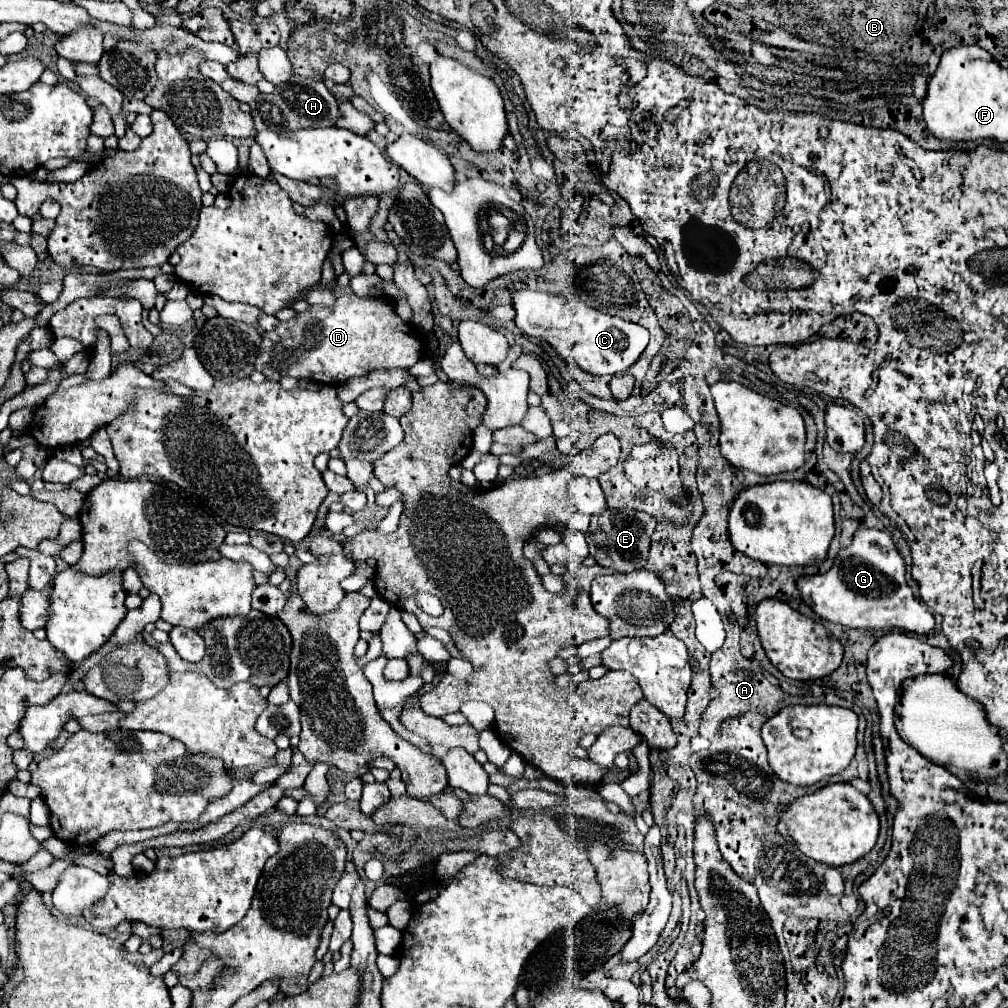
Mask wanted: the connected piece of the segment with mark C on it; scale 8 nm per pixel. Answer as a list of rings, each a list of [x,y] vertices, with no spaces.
[[[519,290],[513,292],[513,308],[517,312],[515,322],[523,334],[549,342],[561,358],[575,362],[581,370],[595,376],[615,376],[629,370],[649,344],[649,330],[627,322],[619,316],[611,316],[589,308],[579,298],[563,298],[551,292]]]

